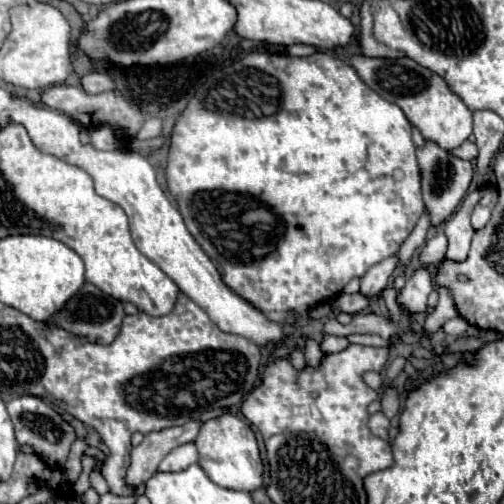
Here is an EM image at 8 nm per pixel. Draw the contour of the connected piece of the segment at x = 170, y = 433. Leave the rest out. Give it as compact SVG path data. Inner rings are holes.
M187 421L185 425L167 427L161 431L147 433L143 443L133 447L131 465L127 469L127 485L139 487L141 483L149 481L151 475L157 471L159 461L175 447L183 443L193 443L199 433L201 421Z

